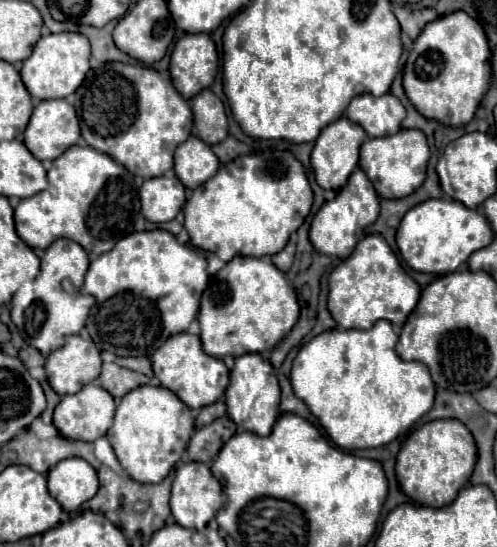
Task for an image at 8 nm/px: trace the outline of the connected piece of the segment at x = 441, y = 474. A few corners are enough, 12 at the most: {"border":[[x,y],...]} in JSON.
{"border":[[456,419],[410,433],[402,491],[444,507],[468,483],[476,441]]}

